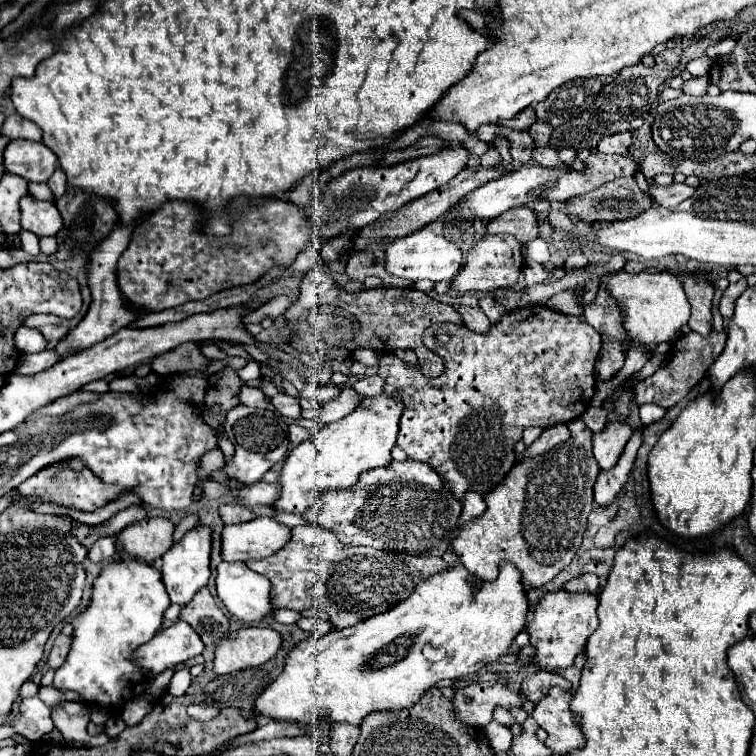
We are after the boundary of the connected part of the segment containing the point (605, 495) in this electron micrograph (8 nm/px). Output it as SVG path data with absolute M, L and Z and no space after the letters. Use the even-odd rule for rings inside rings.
M631 439L627 443L619 463L613 469L609 469L609 471L601 471L599 473L599 477L595 481L595 503L599 507L607 509L615 501L615 497L619 495L623 485L627 483L627 473L633 467L633 461L635 461L639 445L641 445L641 439Z

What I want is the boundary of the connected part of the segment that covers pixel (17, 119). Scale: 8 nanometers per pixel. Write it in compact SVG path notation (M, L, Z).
M9 115L3 123L1 135L9 139L29 139L29 141L41 141L41 129L33 125L33 121L25 121L21 115Z

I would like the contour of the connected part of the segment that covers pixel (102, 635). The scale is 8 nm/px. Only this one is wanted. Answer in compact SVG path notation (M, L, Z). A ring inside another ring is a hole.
M137 559L115 561L103 567L101 575L93 581L89 607L71 621L71 649L65 663L55 671L53 685L83 695L87 703L119 713L123 709L123 695L141 695L147 689L145 675L131 661L131 653L153 639L169 605L159 569Z

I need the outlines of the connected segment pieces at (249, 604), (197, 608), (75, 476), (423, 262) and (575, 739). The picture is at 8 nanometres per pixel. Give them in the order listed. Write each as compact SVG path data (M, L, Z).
M219 563L217 567L217 597L227 607L227 611L243 621L245 625L255 625L273 613L271 603L271 581L259 573L253 573L245 563Z
M207 587L199 589L199 593L185 607L181 607L179 619L185 619L185 623L199 633L205 645L215 645L229 633L229 619L217 607Z
M71 459L71 461L56 463L39 471L37 475L33 475L31 479L27 479L25 483L19 485L19 491L21 495L41 495L41 497L53 497L53 503L59 503L59 505L71 505L71 507L77 507L81 511L93 511L93 509L99 509L103 507L105 503L113 501L115 497L119 497L121 491L117 485L107 485L103 481L99 481L99 477L95 477L89 469L85 469L85 466L79 459Z
M429 227L415 231L407 237L401 237L397 241L391 241L385 247L385 269L387 273L395 277L403 277L409 281L419 281L419 279L431 279L431 281L451 281L463 265L463 255L457 243L433 233Z
M559 687L549 689L549 693L535 705L533 719L539 723L541 729L547 731L545 745L559 755L569 755L571 751L585 745L583 733L579 731L577 723L573 721L569 709L571 693Z

